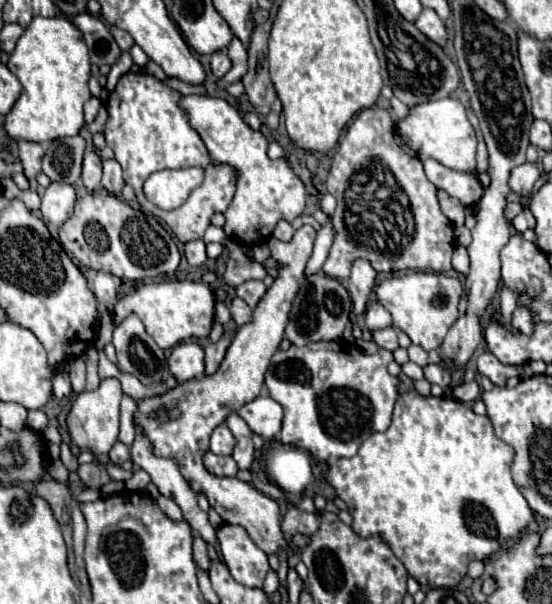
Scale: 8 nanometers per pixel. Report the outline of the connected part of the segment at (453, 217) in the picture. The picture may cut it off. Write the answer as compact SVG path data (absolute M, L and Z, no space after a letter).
M438 191L440 207L442 213L454 223L454 225L464 225L464 205L458 199L452 199L446 191Z

